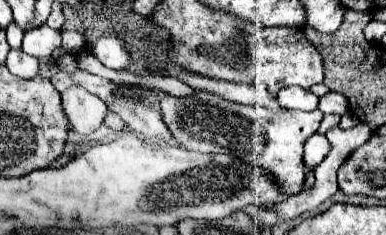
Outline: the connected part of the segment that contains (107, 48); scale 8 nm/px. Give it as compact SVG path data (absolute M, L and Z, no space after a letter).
M99 36L89 40L91 54L97 56L107 68L124 70L129 66L131 56L119 36Z

